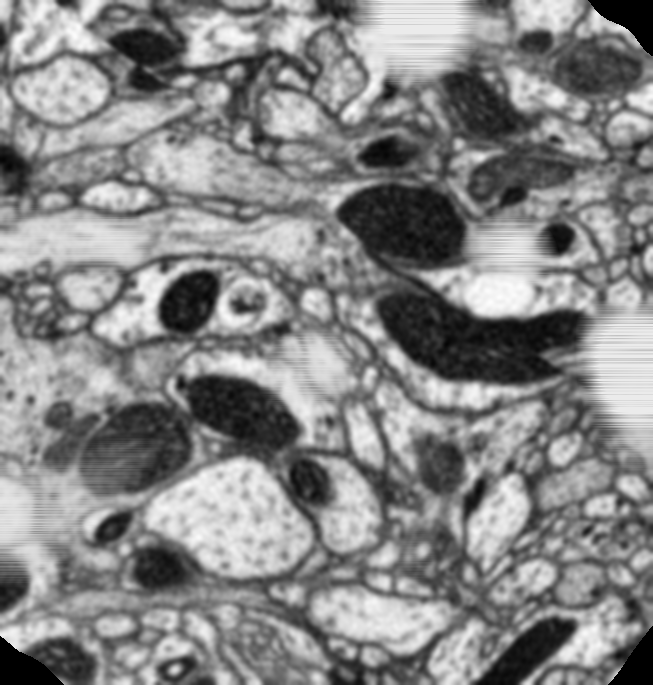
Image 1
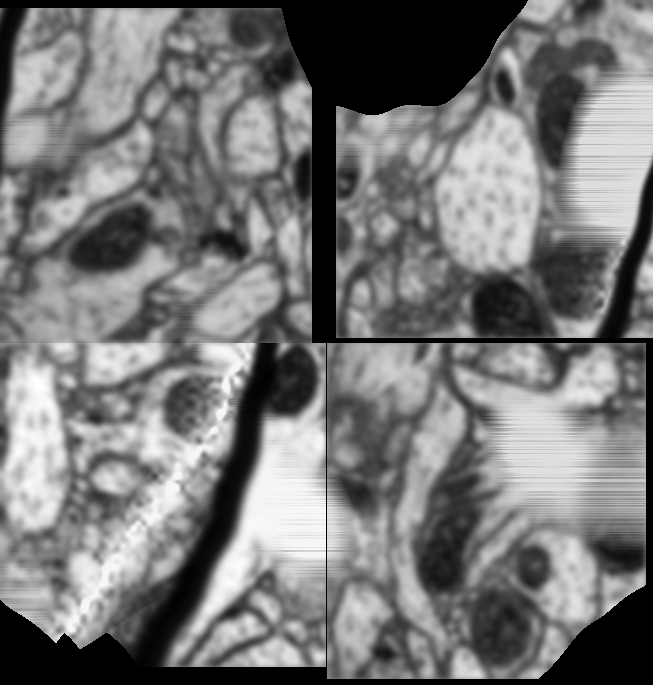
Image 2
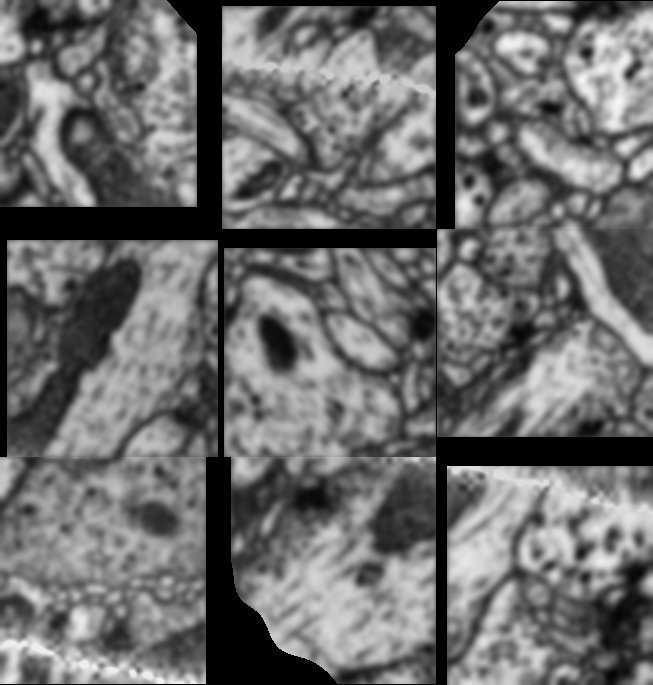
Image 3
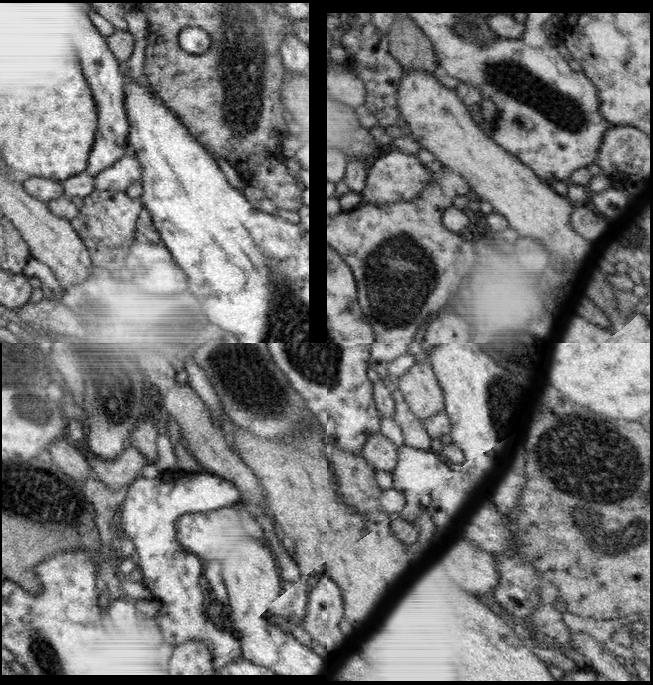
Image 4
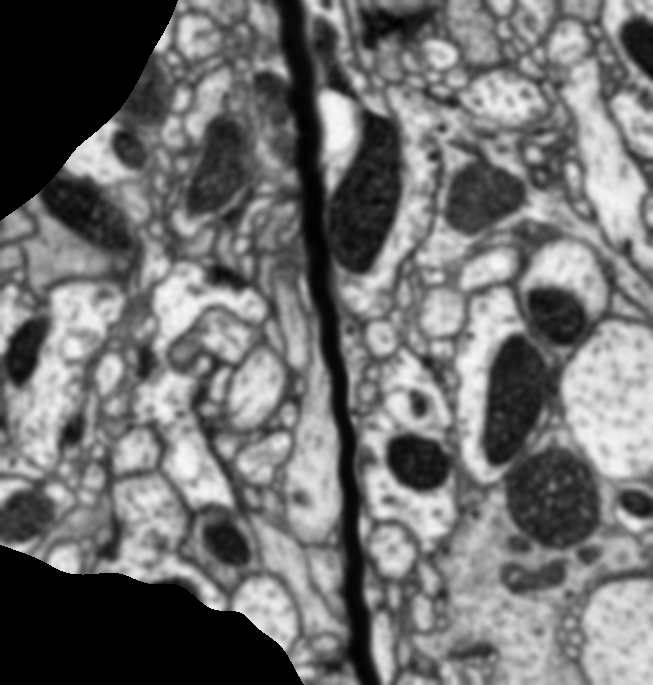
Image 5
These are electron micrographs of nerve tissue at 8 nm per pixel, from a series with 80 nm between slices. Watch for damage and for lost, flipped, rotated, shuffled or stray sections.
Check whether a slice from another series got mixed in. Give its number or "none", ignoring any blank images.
3

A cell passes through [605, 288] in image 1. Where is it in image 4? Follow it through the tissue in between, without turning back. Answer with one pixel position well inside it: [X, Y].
[127, 171]

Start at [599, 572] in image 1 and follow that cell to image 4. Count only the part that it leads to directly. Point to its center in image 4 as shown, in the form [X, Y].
[407, 44]

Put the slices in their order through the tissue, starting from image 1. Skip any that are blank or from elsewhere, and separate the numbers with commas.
1, 5, 4, 2

